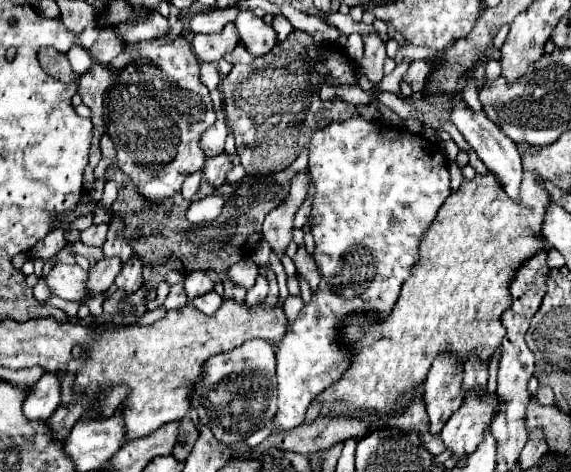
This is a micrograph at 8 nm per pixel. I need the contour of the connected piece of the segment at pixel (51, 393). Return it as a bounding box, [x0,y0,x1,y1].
[24,373,60,419]

